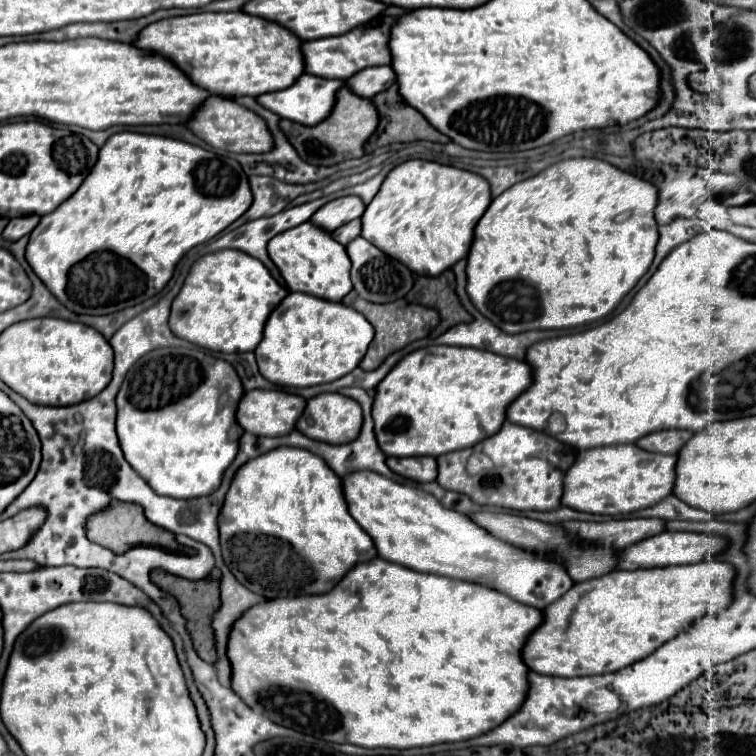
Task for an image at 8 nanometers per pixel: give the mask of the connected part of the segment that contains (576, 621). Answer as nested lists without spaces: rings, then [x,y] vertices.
[[[705,560],[687,566],[645,568],[645,570],[615,570],[601,578],[575,584],[561,602],[555,602],[545,610],[545,622],[527,640],[523,660],[529,670],[547,676],[593,676],[617,672],[633,662],[639,662],[653,654],[667,640],[679,636],[691,628],[705,614],[717,614],[733,602],[733,578],[735,570],[727,562]]]

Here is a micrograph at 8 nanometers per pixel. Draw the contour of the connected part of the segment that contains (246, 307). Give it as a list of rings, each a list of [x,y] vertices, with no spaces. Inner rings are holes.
[[[219,250],[199,258],[193,264],[181,292],[173,300],[169,328],[173,330],[175,336],[207,350],[253,352],[263,340],[263,328],[269,314],[273,312],[273,308],[281,304],[281,298],[285,296],[287,296],[287,290],[275,282],[275,278],[269,274],[263,262],[257,262],[253,256],[243,254],[241,250]]]

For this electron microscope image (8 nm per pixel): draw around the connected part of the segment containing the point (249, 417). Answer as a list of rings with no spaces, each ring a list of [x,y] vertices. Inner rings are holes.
[[[251,390],[251,392],[245,392],[245,396],[239,402],[237,422],[245,432],[251,432],[255,436],[271,436],[271,438],[285,436],[295,430],[297,420],[305,412],[305,406],[307,406],[307,400],[297,394],[289,394],[281,390]]]

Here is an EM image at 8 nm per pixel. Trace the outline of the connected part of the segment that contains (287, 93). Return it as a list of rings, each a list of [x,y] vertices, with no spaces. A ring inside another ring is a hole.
[[[301,74],[289,88],[261,94],[255,100],[279,118],[315,126],[329,114],[329,106],[333,106],[333,90],[337,90],[337,86],[343,86],[343,82],[325,82],[325,78]]]

